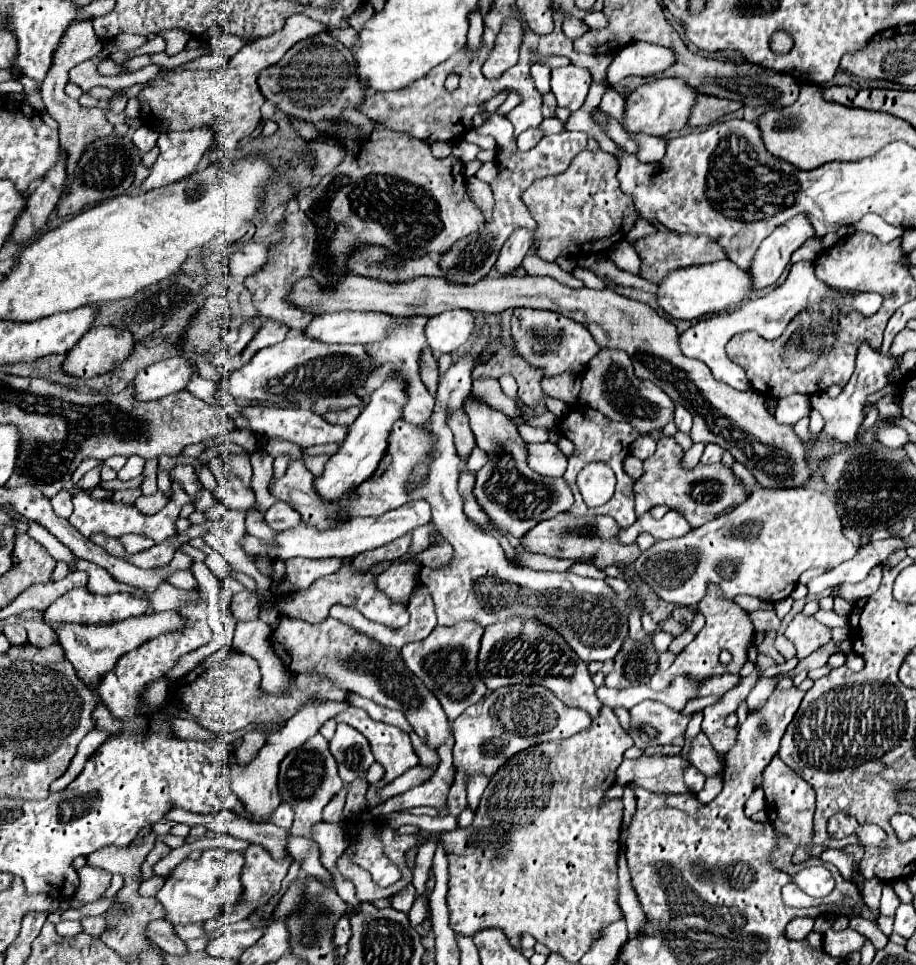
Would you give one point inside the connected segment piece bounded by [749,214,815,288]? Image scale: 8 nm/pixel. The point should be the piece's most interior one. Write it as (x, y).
(773, 255)

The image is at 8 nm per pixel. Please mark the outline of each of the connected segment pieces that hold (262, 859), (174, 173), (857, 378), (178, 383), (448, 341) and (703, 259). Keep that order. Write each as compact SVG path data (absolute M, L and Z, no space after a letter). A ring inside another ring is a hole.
M249 844L247 850L243 850L243 858L245 858L245 866L243 866L243 872L241 872L243 898L241 898L235 906L231 906L229 910L225 910L223 914L215 916L213 920L207 920L207 922L203 924L203 930L205 930L207 934L217 932L223 924L239 922L239 920L251 916L257 908L269 904L271 898L279 894L279 890L281 890L281 880L287 876L287 870L289 870L290 865L294 861L294 858L291 855L281 861L273 860L273 858L267 854L267 850L265 850L263 846L257 844Z
M199 126L187 132L161 132L157 146L159 158L151 166L151 174L143 182L141 190L151 190L159 186L167 186L179 178L191 174L205 152L213 146L215 132L207 126Z
M861 342L859 352L857 352L857 368L855 368L851 380L847 382L847 386L843 388L843 392L833 400L825 392L817 394L817 398L811 398L813 408L819 410L821 416L825 418L823 434L835 442L847 442L847 440L851 442L863 422L863 404L865 404L867 396L889 386L891 376L893 376L893 362L889 358L881 356L877 350L871 350L867 342Z
M173 356L163 362L157 362L135 376L133 386L137 388L137 398L157 400L167 394L185 390L195 370L197 366L189 362L185 356Z
M447 310L429 318L425 338L433 352L453 352L469 340L475 328L475 316L469 310Z
M655 232L651 236L645 236L637 240L635 250L641 256L641 278L649 282L663 282L665 276L673 270L687 268L687 266L697 266L697 264L707 264L707 262L717 262L727 258L725 250L711 238L707 236L693 236L693 234L677 234L677 232Z

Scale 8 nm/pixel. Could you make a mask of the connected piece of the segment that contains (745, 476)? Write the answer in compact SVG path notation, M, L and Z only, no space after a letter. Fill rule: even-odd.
M736 462L733 465L732 470L733 470L734 474L736 474L736 476L745 485L745 489L747 490L747 492L749 494L751 494L751 492L752 492L753 488L756 486L757 482L756 482L755 478L753 477L753 475L750 473L750 471L747 470L747 468L745 468L745 466L743 464L741 464L740 462Z

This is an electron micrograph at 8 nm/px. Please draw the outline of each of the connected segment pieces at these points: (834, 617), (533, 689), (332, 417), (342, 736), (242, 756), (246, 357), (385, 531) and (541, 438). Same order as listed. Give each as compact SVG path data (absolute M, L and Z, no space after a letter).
M820 609L814 617L831 628L844 627L848 624L848 617L839 616L834 610L825 611Z
M507 686L493 692L487 692L477 704L469 706L453 722L453 764L455 764L455 782L449 790L447 806L453 816L459 816L467 808L467 780L475 774L493 778L507 760L515 754L537 746L541 742L565 740L579 730L587 730L591 718L579 708L567 708L555 694L543 690L541 686Z
M351 406L351 408L345 408L345 410L337 410L337 412L327 412L323 418L329 422L329 424L353 424L357 420L357 416L361 414L361 408L359 406Z
M337 724L337 730L329 740L329 750L337 760L339 776L345 784L363 776L375 762L367 738L347 724Z
M249 732L243 736L241 746L237 748L237 762L239 766L247 766L249 762L255 760L255 756L259 754L259 750L265 744L265 736L261 736L259 732Z
M265 322L263 328L255 334L255 338L247 344L247 348L243 350L241 354L241 362L249 362L261 348L267 348L271 344L277 344L277 342L283 342L285 336L287 336L289 328L287 326L279 326L277 322Z
M417 500L417 502L407 502L395 510L389 510L377 518L351 518L345 524L331 528L331 530L325 530L325 532L319 532L317 528L307 528L305 524L299 524L291 530L283 530L277 536L277 548L271 548L265 542L259 542L257 538L253 538L249 534L241 540L241 546L247 554L253 554L255 558L259 554L269 554L271 558L283 558L283 560L293 558L293 556L301 556L301 558L333 558L333 556L347 558L347 556L361 554L365 550L379 548L387 542L393 542L393 540L413 532L417 526L425 526L425 524L431 524L431 506L427 500Z
M521 424L521 426L519 426L519 432L523 434L523 440L527 443L543 443L549 440L549 431L545 428Z

